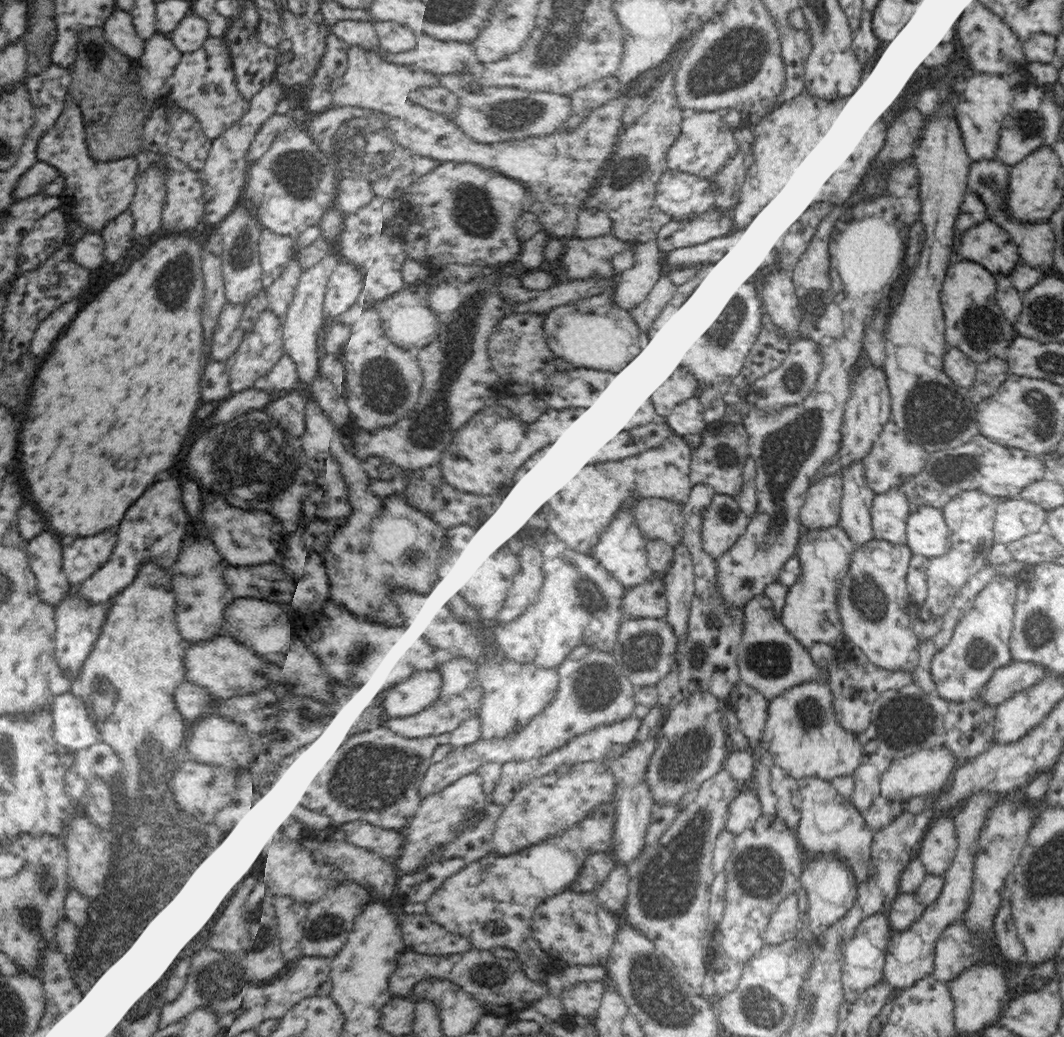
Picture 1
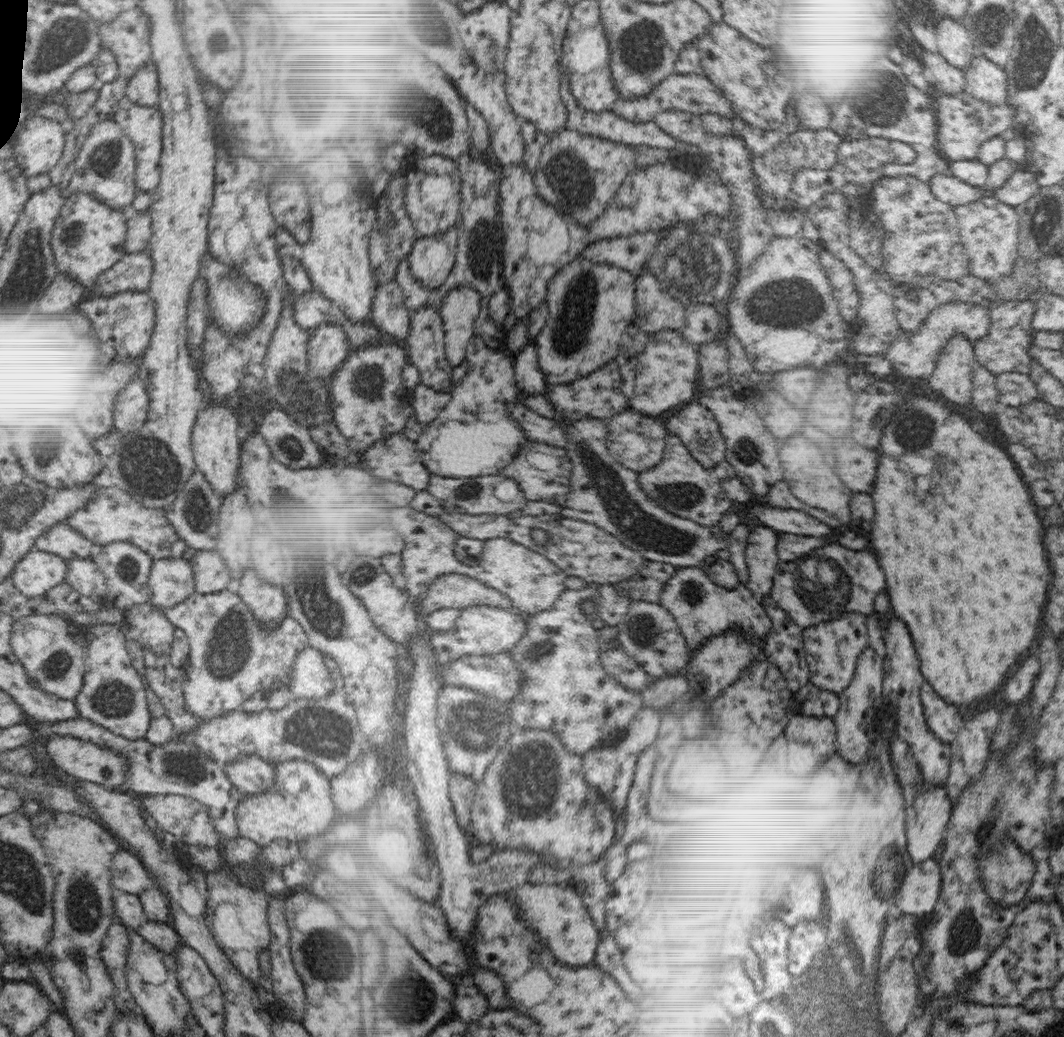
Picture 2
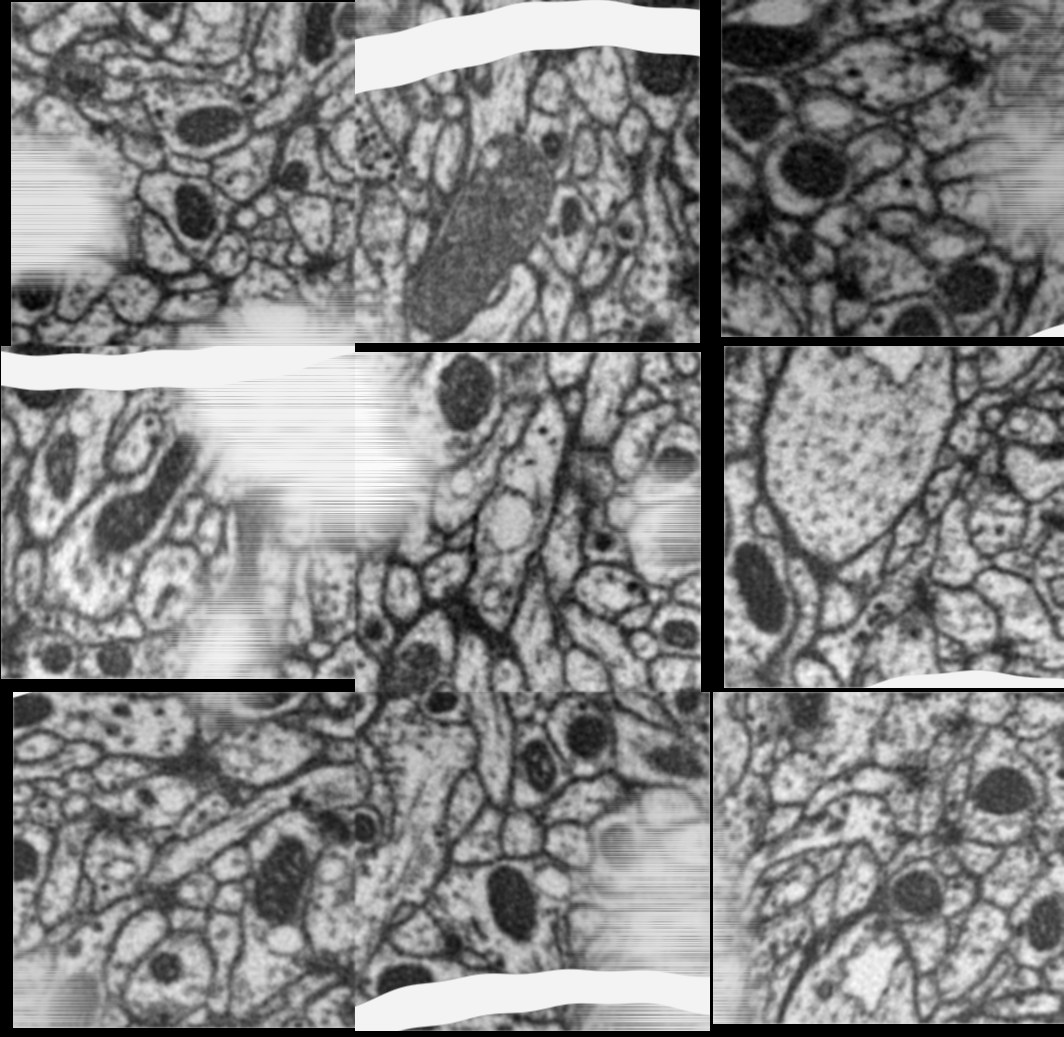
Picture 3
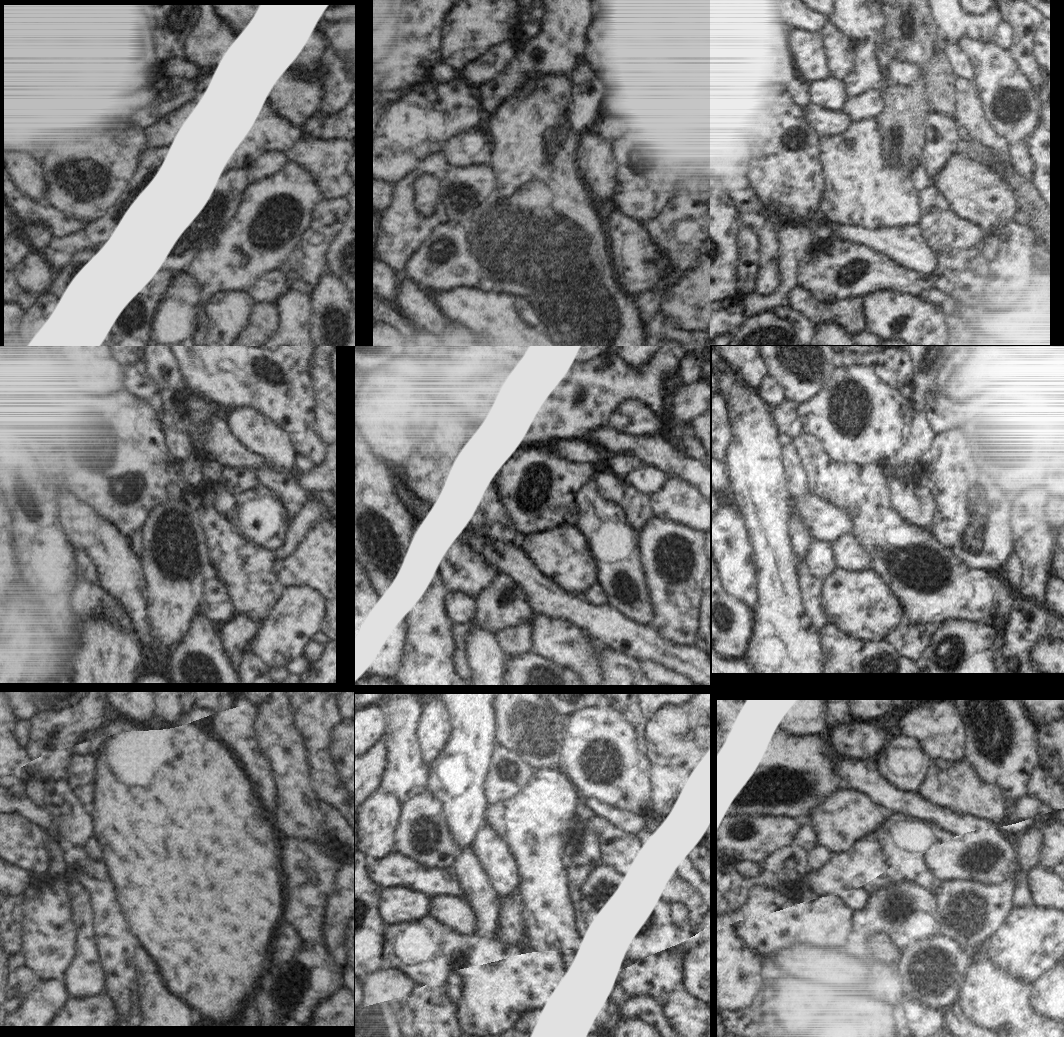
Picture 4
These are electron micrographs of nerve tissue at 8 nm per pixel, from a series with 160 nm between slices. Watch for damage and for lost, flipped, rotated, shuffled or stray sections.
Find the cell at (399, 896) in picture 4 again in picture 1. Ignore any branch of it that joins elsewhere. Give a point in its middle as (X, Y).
(927, 535)

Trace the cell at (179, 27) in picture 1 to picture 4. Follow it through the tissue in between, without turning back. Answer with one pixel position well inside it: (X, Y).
(828, 124)

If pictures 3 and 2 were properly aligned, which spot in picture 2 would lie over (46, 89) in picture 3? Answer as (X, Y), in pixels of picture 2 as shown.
(740, 182)

